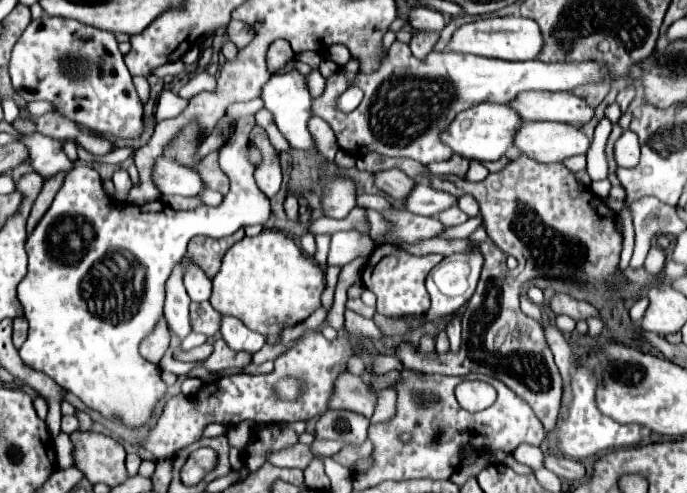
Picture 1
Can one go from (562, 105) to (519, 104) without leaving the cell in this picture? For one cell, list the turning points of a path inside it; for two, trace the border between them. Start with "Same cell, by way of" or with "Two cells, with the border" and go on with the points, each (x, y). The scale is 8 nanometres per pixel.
Same cell, by way of (541, 107)

